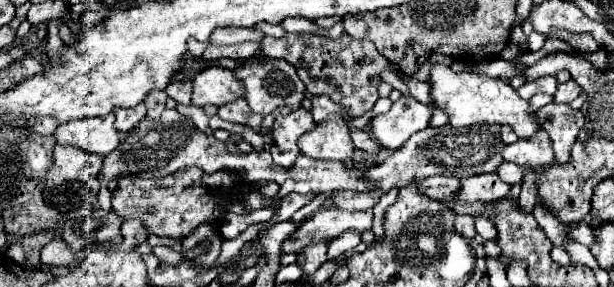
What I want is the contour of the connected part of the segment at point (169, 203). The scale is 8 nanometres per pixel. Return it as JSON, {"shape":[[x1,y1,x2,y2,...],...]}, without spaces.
{"shape":[[197,167,183,169,165,178,143,179,129,175,118,180,118,188,112,192,111,204,122,220,140,219,149,229,149,233,181,241,191,235,199,225,219,221,217,189,203,185,201,177,203,171]]}

